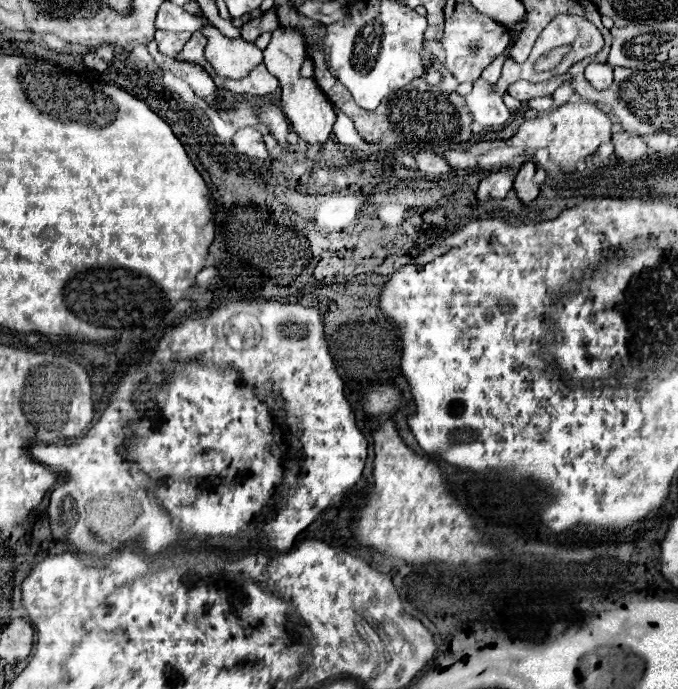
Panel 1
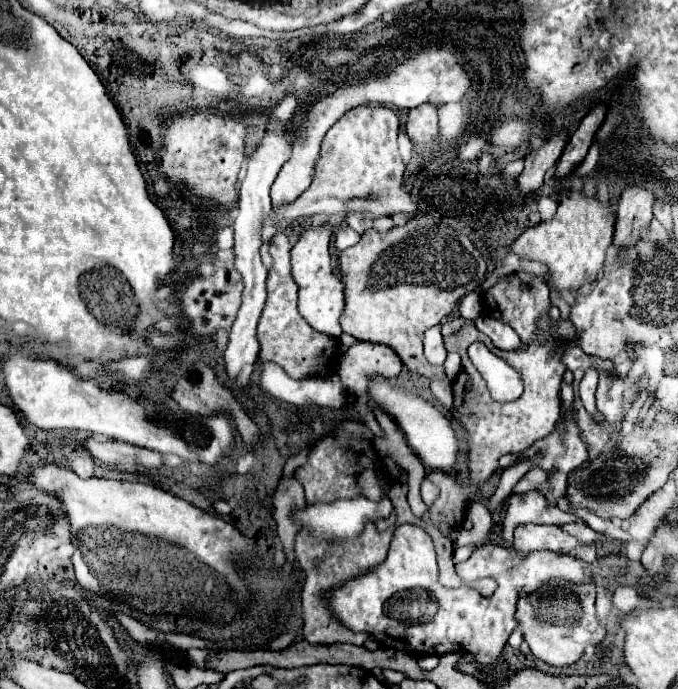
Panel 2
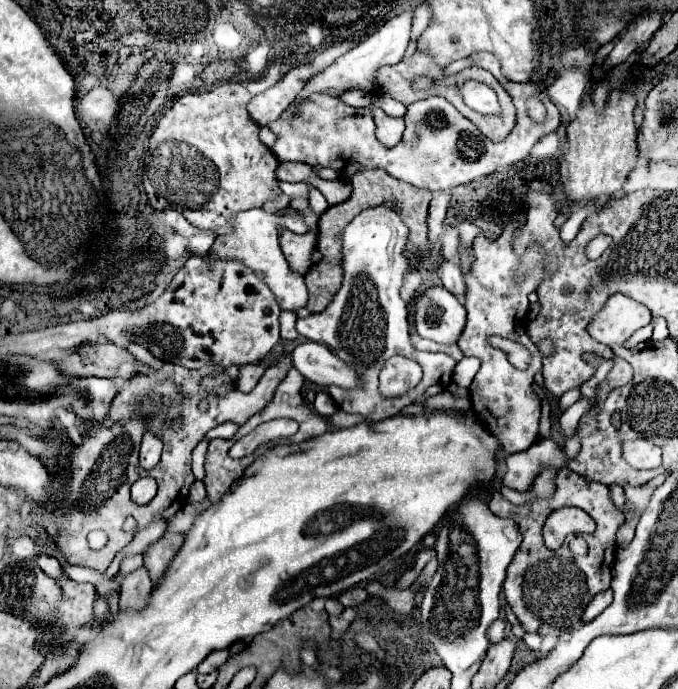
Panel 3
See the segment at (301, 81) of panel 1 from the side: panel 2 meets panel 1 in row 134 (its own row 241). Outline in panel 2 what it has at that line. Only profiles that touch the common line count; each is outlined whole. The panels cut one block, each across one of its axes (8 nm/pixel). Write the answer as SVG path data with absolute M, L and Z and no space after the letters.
M326 222L318 228L308 228L306 234L294 244L290 254L292 264L292 278L298 284L298 312L302 318L318 332L328 334L332 338L340 338L340 314L344 310L344 284L342 280L332 272L332 260L330 260L330 236L336 224Z

